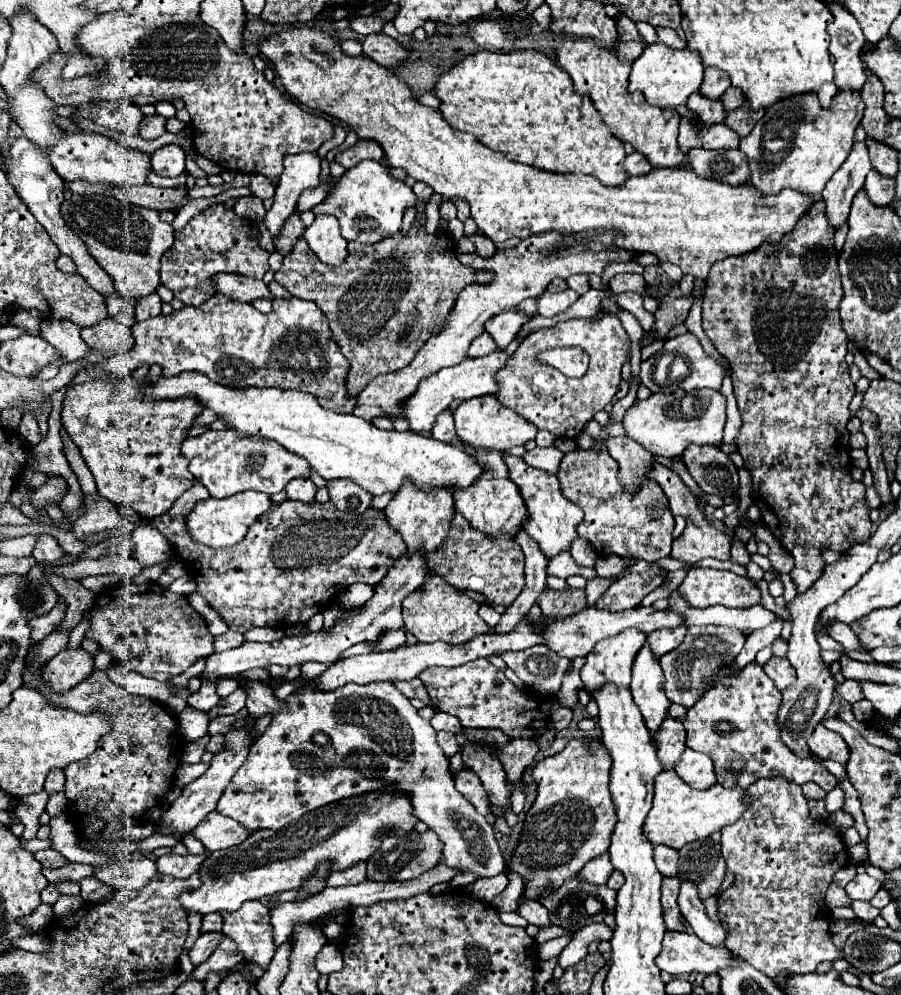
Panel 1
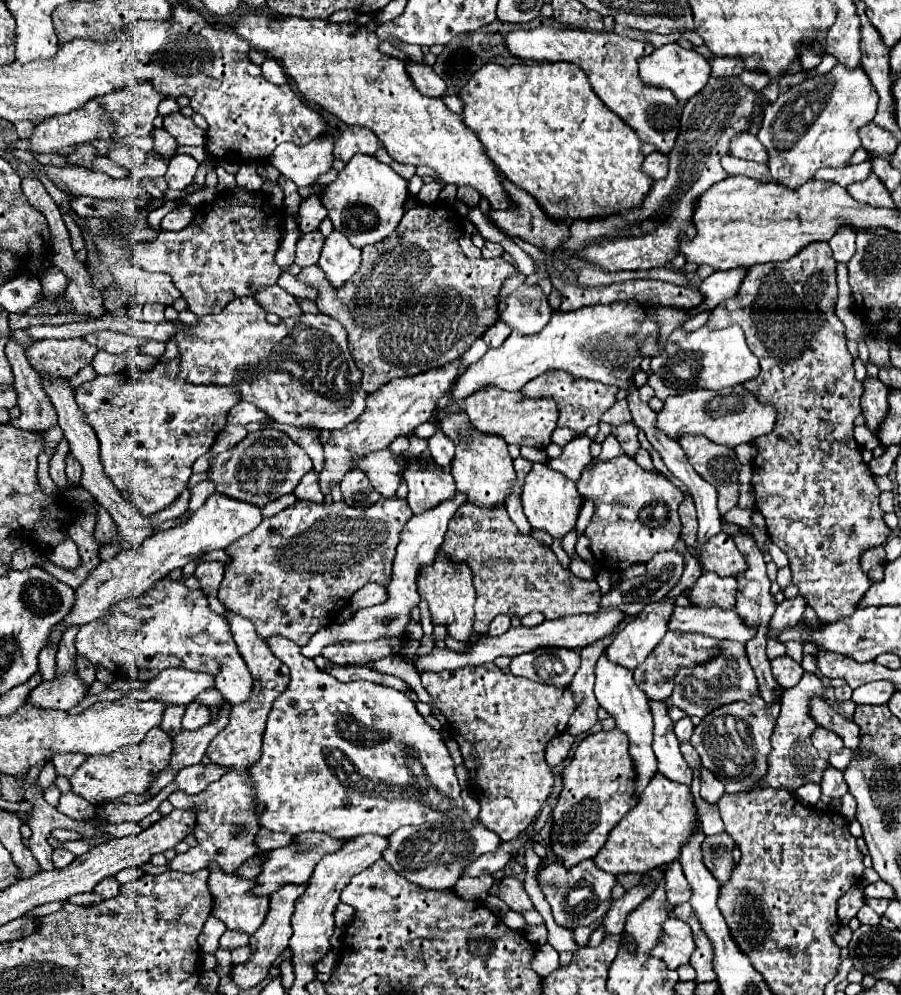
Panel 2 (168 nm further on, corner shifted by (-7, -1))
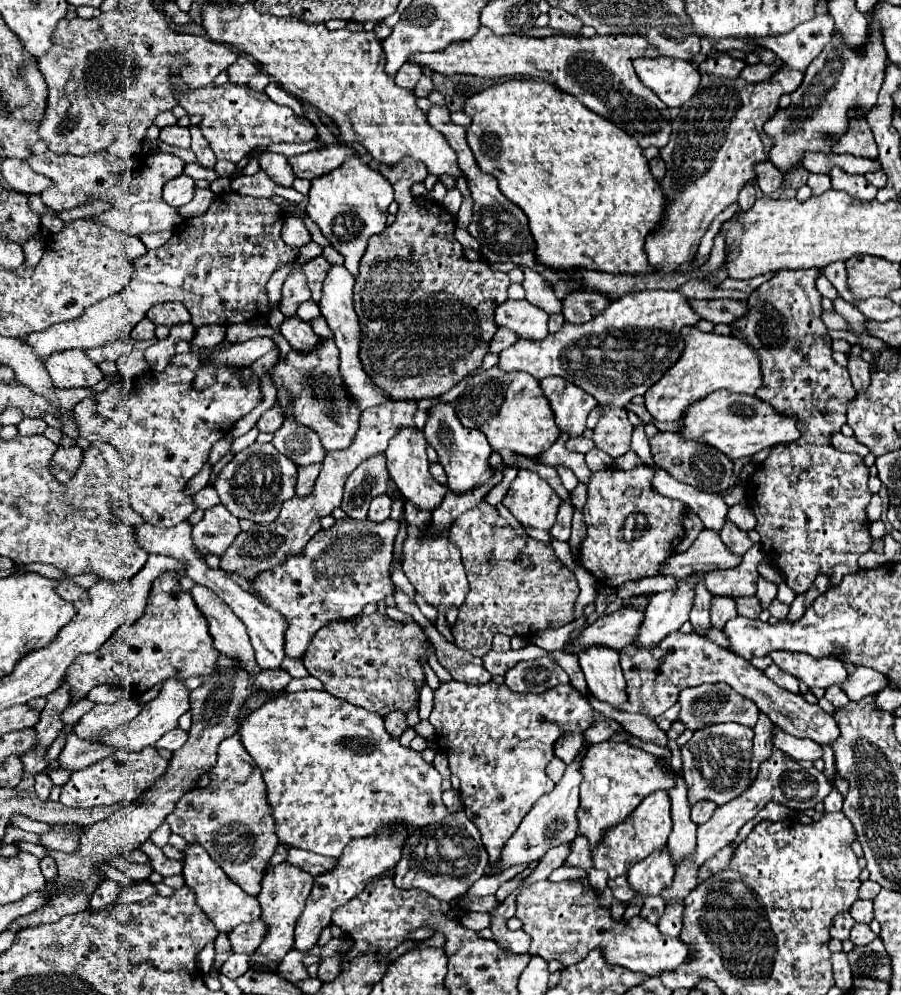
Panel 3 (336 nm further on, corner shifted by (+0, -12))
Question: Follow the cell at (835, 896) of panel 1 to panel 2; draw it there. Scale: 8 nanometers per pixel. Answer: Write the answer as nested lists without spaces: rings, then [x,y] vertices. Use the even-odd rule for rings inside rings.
[[[853,884],[849,888],[849,892],[845,892],[841,898],[839,898],[839,906],[837,906],[837,914],[839,914],[839,920],[841,924],[849,924],[849,920],[853,916],[857,916],[859,908],[863,906],[863,884]]]

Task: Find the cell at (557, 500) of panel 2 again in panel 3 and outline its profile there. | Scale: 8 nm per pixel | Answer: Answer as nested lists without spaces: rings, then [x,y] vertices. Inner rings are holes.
[[[520,469],[502,503],[524,527],[550,531],[556,523],[560,497],[538,473]]]

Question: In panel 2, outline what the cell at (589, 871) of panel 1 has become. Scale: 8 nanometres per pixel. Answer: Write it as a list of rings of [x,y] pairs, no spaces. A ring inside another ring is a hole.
[[[653,776],[653,784],[645,788],[637,806],[613,828],[609,840],[601,848],[601,852],[593,858],[593,862],[611,874],[623,872],[647,872],[657,864],[667,864],[679,858],[681,848],[689,842],[691,834],[701,828],[701,814],[695,806],[691,786],[673,782],[667,776]]]

